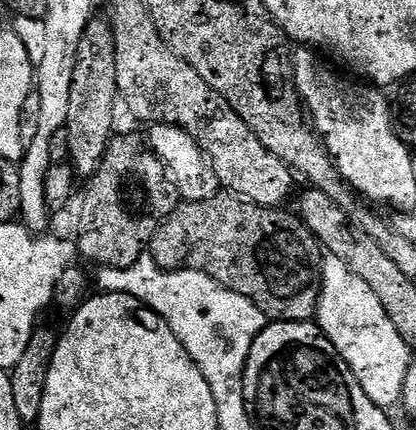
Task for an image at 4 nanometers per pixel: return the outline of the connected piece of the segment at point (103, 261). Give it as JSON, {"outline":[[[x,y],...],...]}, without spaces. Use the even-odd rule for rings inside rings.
{"outline":[[[117,136],[109,143],[96,174],[87,178],[88,190],[85,191],[84,202],[80,205],[78,253],[81,258],[93,261],[96,267],[129,269],[139,257],[145,256],[146,250],[151,246],[152,236],[158,231],[160,224],[176,210],[176,185],[168,176],[164,164],[141,142],[140,145],[128,137]]]}

